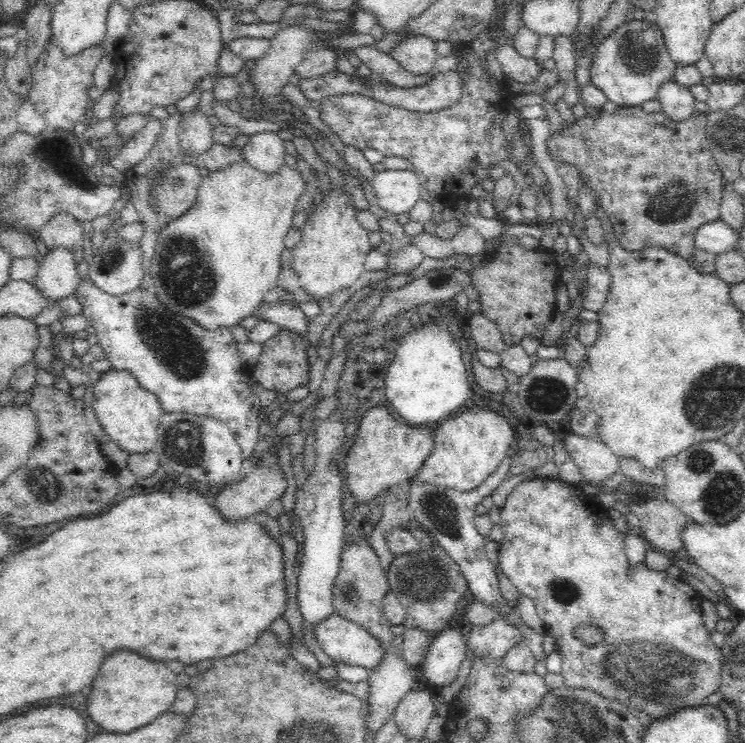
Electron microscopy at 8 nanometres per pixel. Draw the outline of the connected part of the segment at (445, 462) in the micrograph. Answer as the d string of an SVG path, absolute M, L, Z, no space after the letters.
M464 405L459 411L434 428L434 448L409 483L428 481L443 488L472 492L496 472L510 444L517 438L515 430L518 422L507 413L496 412L488 406Z

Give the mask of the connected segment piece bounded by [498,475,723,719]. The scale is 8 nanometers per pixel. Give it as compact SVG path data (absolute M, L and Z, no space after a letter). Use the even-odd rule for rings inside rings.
M534 476L532 479L519 483L508 496L506 504L501 507L501 521L503 539L499 542L498 568L500 572L534 601L537 614L543 622L545 632L556 639L556 649L561 656L561 675L566 687L588 688L600 693L602 697L612 698L626 704L634 714L644 711L651 719L665 717L680 707L702 705L703 700L721 686L721 666L723 658L721 648L714 645L711 634L707 632L702 622L701 600L704 598L692 585L676 579L666 571L654 571L644 562L628 567L625 553L624 534L618 531L608 514L608 508L603 507L593 495L585 494L578 486L566 483L559 478ZM578 625L594 625L602 628L605 638L599 644L584 644L576 639L575 630Z

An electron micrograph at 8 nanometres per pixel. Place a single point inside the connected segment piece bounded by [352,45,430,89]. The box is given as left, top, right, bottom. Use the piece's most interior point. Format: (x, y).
(391, 71)

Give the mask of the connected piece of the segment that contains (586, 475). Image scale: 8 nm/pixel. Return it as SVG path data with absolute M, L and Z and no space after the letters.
M571 433L565 437L564 444L587 484L600 486L606 477L620 468L619 458L612 449L594 437Z

